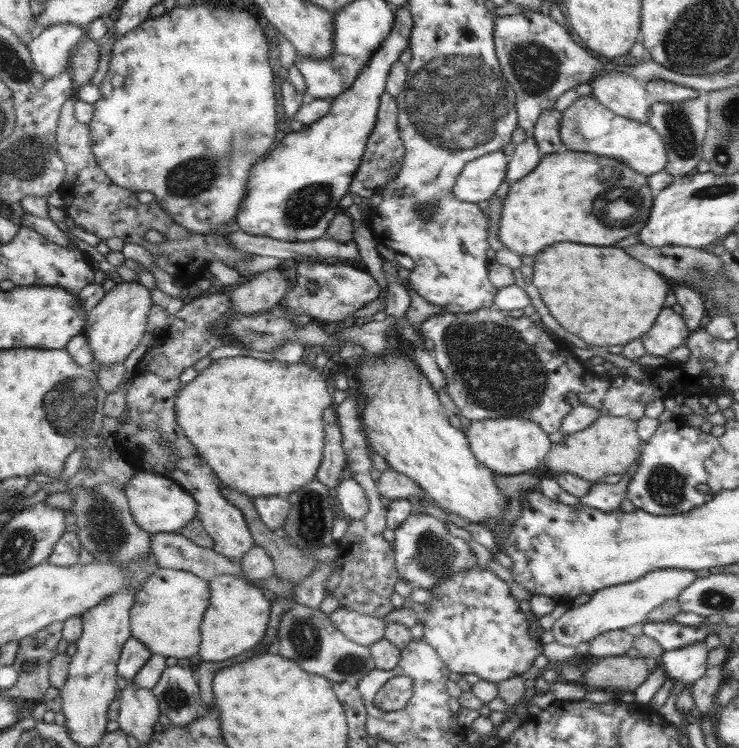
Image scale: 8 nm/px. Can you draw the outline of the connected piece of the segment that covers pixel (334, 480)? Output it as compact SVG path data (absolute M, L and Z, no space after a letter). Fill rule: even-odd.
M338 422L324 425L323 456L315 478L329 489L335 489L341 479L342 471L347 468L347 458L342 447L342 435Z

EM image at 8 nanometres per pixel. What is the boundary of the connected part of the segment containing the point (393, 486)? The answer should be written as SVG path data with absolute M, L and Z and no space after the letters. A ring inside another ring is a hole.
M388 468L376 474L376 490L382 498L389 500L424 497L427 493L412 478Z

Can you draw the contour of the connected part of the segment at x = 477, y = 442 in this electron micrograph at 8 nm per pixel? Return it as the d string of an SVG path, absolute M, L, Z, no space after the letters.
M518 417L469 421L463 430L474 457L491 471L501 475L518 475L538 468L545 461L553 443L549 434L536 421Z

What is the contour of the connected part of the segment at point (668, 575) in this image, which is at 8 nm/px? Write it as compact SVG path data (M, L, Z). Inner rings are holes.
M658 569L646 573L637 581L609 586L591 594L590 600L580 606L569 605L568 610L553 624L554 640L562 646L578 646L611 630L625 629L633 624L647 622L650 611L666 601L678 598L687 586L697 579L695 570Z

